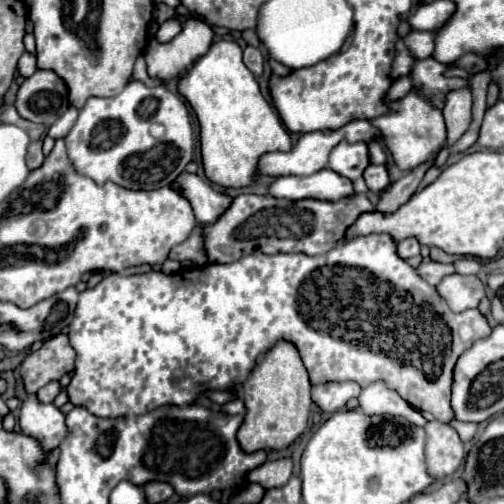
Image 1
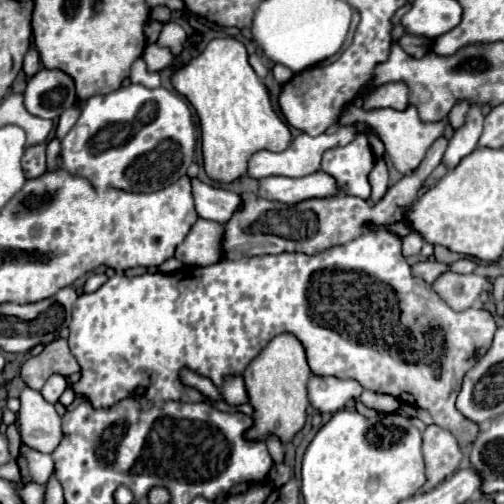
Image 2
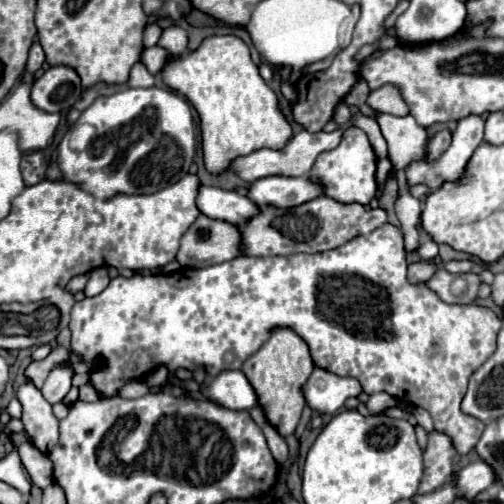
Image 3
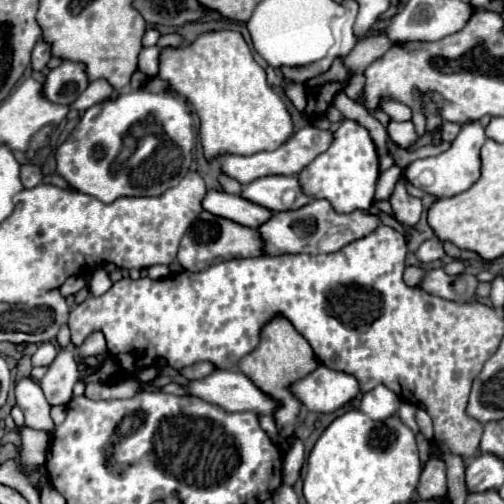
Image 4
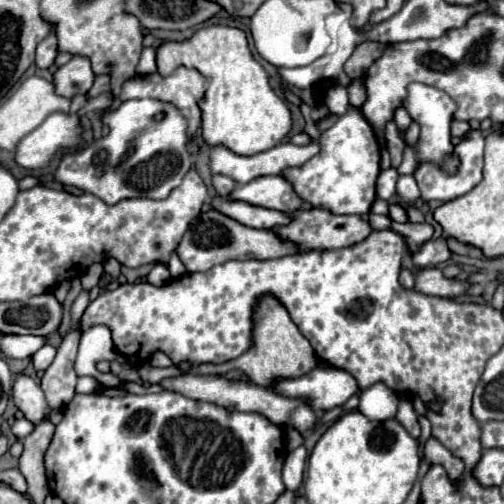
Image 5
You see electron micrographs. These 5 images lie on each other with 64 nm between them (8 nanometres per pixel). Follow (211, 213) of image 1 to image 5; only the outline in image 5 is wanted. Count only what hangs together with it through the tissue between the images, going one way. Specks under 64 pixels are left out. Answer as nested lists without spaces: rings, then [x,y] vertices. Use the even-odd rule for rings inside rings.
[[[214,198],[210,202],[218,212],[234,218],[236,222],[250,226],[250,228],[266,228],[266,230],[274,230],[280,226],[286,226],[292,222],[292,218],[286,212],[280,210],[268,210],[268,208],[252,208],[252,204],[240,204],[236,200],[236,204],[232,204],[232,200],[224,198]]]

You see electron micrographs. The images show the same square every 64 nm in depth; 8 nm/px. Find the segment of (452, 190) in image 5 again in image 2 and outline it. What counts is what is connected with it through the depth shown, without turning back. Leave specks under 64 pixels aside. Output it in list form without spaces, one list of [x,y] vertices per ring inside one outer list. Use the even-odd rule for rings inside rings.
[[[472,106],[466,114],[466,122],[460,128],[456,128],[454,136],[450,138],[448,150],[442,158],[442,164],[446,166],[446,170],[456,168],[460,160],[466,158],[478,146],[478,140],[482,134],[482,122],[484,122],[484,116],[480,106]]]

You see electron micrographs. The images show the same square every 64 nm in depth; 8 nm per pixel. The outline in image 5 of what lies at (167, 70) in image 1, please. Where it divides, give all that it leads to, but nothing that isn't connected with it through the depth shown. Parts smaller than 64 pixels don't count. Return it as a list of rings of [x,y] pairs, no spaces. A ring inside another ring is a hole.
[[[144,48],[140,62],[136,66],[136,74],[152,74],[152,72],[156,72],[156,50]]]

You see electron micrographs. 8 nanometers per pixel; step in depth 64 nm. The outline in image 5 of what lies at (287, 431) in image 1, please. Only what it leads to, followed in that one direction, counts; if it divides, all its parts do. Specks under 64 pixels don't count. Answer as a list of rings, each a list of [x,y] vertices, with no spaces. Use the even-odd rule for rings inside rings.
[[[264,294],[264,296],[258,298],[254,314],[252,314],[252,322],[254,322],[252,346],[242,356],[238,356],[236,360],[231,360],[224,364],[198,364],[189,373],[196,375],[223,375],[230,370],[236,369],[244,372],[250,378],[250,382],[254,382],[258,386],[270,386],[276,376],[298,378],[298,376],[304,376],[306,372],[310,372],[314,366],[318,366],[318,358],[314,354],[314,348],[302,336],[298,326],[292,322],[288,310],[284,308],[284,304],[276,296]],[[146,364],[138,368],[138,374],[142,381],[158,384],[164,378],[174,377],[183,374],[183,372],[180,372],[180,369],[175,365],[168,368],[156,368],[150,364]]]

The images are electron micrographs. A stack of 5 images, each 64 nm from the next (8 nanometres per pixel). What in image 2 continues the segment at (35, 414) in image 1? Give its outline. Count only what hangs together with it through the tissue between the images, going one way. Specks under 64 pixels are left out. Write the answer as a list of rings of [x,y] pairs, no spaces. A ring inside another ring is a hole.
[[[24,388],[20,392],[20,412],[18,412],[18,428],[22,443],[38,452],[50,454],[62,440],[62,418],[48,404],[40,392],[32,388]]]

